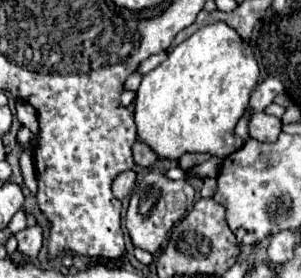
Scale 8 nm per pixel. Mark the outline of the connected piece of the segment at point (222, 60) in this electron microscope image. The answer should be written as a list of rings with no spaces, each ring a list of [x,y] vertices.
[[[224,21],[210,23],[198,29],[192,37],[182,41],[164,63],[152,69],[142,77],[142,83],[136,91],[136,113],[134,121],[138,127],[138,137],[148,143],[162,159],[180,159],[184,153],[206,151],[220,159],[228,157],[236,147],[226,143],[226,135],[234,133],[238,119],[244,115],[248,107],[250,93],[254,91],[260,77],[260,67],[254,57],[252,47]]]

